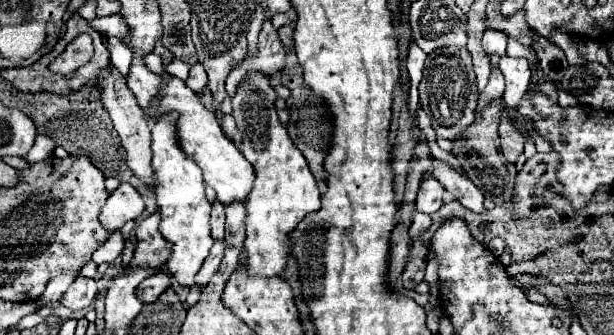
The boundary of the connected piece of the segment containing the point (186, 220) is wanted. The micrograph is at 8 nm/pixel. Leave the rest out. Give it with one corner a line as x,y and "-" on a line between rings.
169,111
161,115
153,123
153,169
157,177
157,207
161,211
161,225
159,231
161,235
171,241
173,253
167,261
169,273
181,283
191,287
195,281
193,277
197,275
201,263
209,255
209,249
213,247
211,239
211,225
209,225
209,211
211,203
205,197
205,183
201,169
193,159
189,159
177,143
177,111

